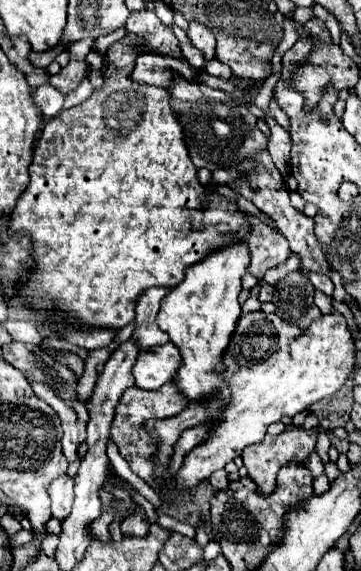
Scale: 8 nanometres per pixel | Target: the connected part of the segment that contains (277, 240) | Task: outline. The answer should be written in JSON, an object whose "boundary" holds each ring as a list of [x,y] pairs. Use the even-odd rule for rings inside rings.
{"boundary":[[[252,215],[250,223],[252,223],[252,235],[248,237],[248,249],[252,261],[248,265],[248,273],[252,273],[256,279],[262,279],[268,269],[288,259],[290,247],[280,233],[270,229],[256,215]]]}

